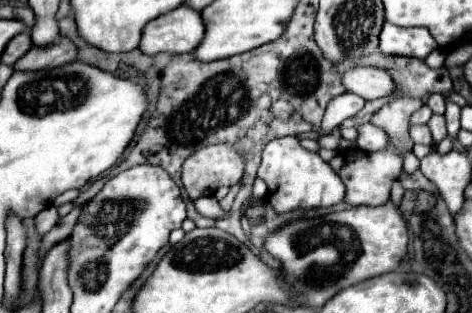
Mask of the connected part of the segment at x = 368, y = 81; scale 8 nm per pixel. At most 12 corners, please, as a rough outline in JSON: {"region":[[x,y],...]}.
{"region":[[353,67],[347,91],[365,101],[389,97],[395,81],[383,69]]}

